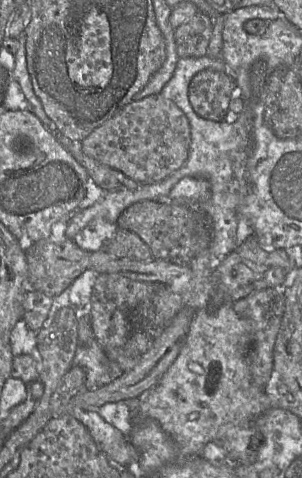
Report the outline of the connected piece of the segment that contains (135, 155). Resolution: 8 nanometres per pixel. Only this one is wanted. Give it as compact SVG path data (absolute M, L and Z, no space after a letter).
M160 93L146 96L141 100L132 100L82 140L83 152L86 155L103 165L121 171L140 184L161 181L179 169L187 160L190 144L191 129L188 118L173 101Z

